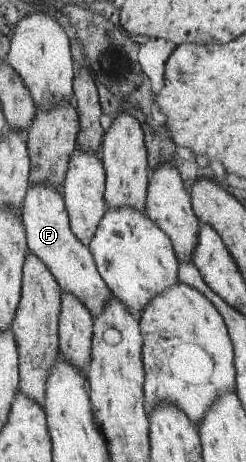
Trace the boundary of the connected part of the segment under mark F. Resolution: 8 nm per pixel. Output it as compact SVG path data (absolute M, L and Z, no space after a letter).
M30 185L23 200L20 219L25 229L28 252L47 266L61 290L77 297L91 314L102 312L112 293L97 271L89 248L74 236L69 227L69 217L61 193L49 185Z

